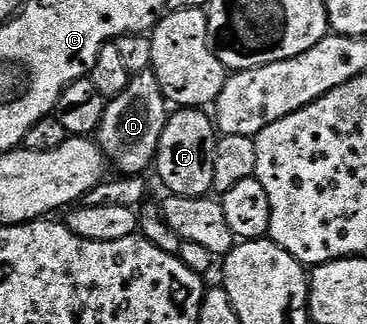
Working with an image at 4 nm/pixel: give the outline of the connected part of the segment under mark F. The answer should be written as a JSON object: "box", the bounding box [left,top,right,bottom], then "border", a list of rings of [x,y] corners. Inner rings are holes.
{"box":[153,109,217,199],"border":[[[175,109],[167,116],[167,124],[161,133],[161,141],[157,145],[157,153],[153,171],[159,174],[159,179],[168,187],[171,195],[180,195],[190,199],[201,199],[212,194],[215,181],[213,173],[217,128],[212,116],[203,109]]]}

